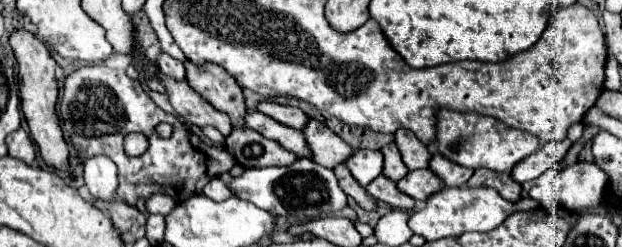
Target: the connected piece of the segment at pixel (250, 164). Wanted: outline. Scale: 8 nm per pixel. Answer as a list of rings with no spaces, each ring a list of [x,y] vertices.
[[[245,126],[233,128],[225,138],[227,152],[243,168],[265,168],[265,166],[291,166],[295,162],[293,154],[281,150],[277,142],[249,130]]]

